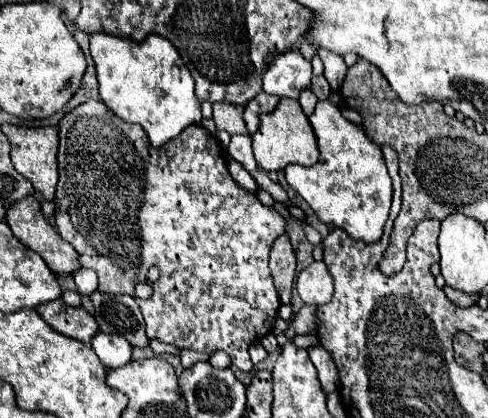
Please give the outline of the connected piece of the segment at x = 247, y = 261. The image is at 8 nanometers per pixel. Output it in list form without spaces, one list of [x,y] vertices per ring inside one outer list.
[[[100,99],[86,101],[82,105],[78,105],[74,111],[66,113],[58,123],[58,131],[60,131],[60,147],[58,147],[60,181],[58,181],[56,197],[54,197],[54,205],[56,205],[54,221],[56,221],[56,229],[58,229],[60,237],[78,251],[80,267],[88,267],[88,269],[96,271],[98,291],[100,293],[134,293],[134,287],[138,283],[148,283],[148,277],[146,277],[148,269],[152,265],[156,265],[160,269],[160,277],[158,277],[158,281],[152,283],[152,287],[154,287],[152,297],[138,299],[142,315],[144,315],[148,339],[158,339],[158,341],[176,345],[178,349],[194,349],[194,351],[208,353],[208,355],[220,349],[230,355],[234,367],[238,367],[240,371],[252,371],[248,345],[260,341],[264,335],[268,335],[272,331],[276,315],[278,315],[278,307],[280,307],[280,297],[276,295],[276,287],[272,283],[272,275],[268,269],[268,253],[270,253],[272,243],[288,231],[286,219],[274,207],[262,205],[254,193],[240,189],[240,185],[232,179],[232,175],[226,167],[226,157],[224,157],[224,149],[222,149],[220,141],[214,135],[210,135],[202,125],[186,127],[186,131],[182,135],[178,135],[176,139],[172,139],[170,145],[164,145],[164,159],[162,159],[162,149],[154,149],[148,143],[148,137],[140,125],[130,125],[130,123],[122,121]]]

